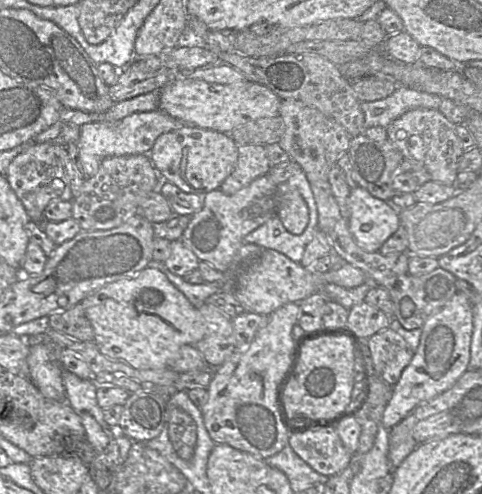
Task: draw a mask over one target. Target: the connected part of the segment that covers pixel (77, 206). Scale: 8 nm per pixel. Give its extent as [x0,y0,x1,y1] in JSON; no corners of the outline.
[72,154,162,231]

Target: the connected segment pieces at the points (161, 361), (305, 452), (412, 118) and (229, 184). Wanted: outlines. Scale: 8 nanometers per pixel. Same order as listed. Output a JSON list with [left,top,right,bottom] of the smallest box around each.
[[81,266,205,369],[287,427,354,475],[387,108,464,186],[219,145,271,195]]

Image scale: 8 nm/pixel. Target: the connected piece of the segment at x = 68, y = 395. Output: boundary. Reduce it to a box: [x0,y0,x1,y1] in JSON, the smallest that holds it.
[64,372,111,430]

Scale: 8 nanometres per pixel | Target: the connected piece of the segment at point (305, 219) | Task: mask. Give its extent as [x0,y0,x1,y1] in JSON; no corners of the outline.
[276,183,309,235]

